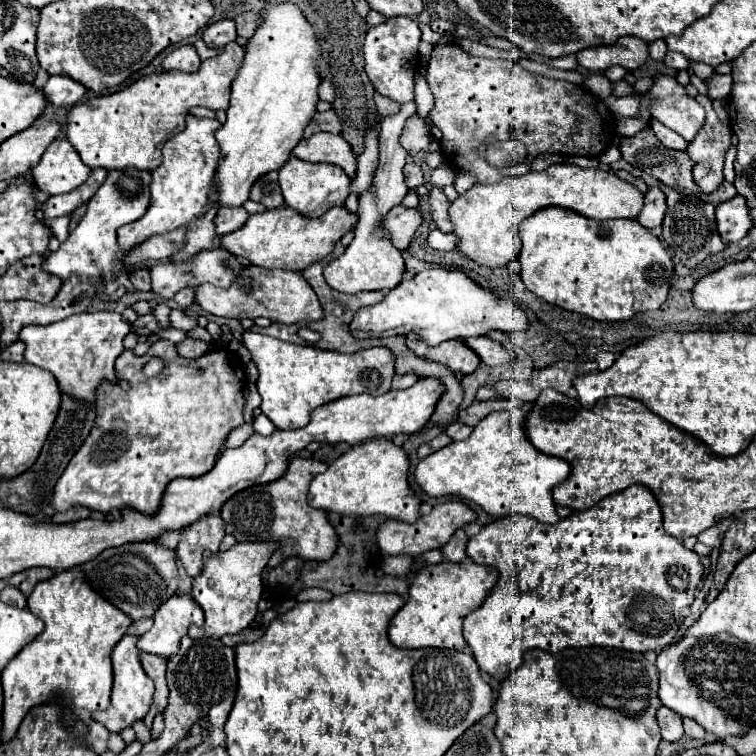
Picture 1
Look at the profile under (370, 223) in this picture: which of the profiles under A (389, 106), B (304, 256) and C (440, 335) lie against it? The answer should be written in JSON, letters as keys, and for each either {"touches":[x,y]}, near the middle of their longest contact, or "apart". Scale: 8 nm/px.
{"A":{"touches":[394,114]},"B":{"touches":[356,223]},"C":{"touches":[396,285]}}

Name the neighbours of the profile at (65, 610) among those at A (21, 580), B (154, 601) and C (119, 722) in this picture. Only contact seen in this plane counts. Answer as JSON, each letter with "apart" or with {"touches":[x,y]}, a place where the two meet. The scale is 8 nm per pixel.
{"A":{"touches":[41,580]},"B":{"touches":[103,596]},"C":{"touches":[111,689]}}

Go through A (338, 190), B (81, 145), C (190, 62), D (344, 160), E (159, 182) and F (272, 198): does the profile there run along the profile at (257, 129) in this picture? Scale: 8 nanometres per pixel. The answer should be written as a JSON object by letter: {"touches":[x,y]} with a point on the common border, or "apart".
{"A":{"touches":[284,164]},"B":{"touches":[235,78]},"C":"apart","D":{"touches":[295,146]},"E":{"touches":[216,169]},"F":{"touches":[258,177]}}

